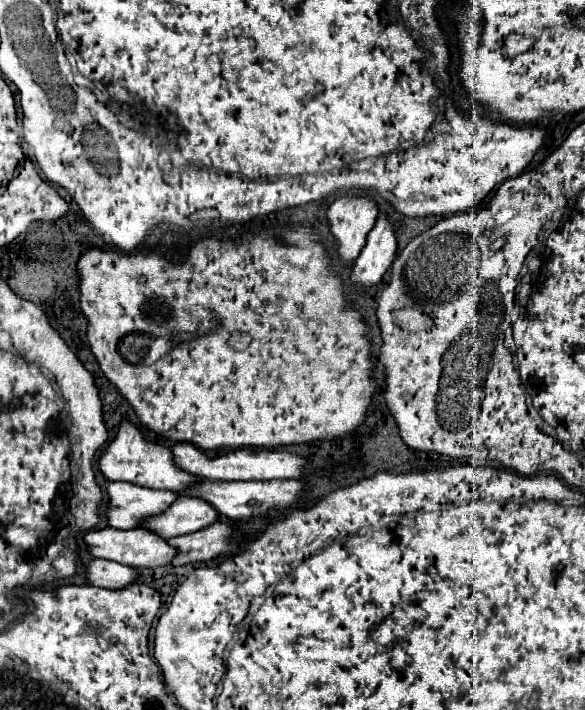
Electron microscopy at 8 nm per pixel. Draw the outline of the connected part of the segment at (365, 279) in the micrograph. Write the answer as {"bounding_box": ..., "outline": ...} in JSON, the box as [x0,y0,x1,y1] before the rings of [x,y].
{"bounding_box":[351,213,397,287],"outline":[[[379,213],[375,227],[367,235],[367,243],[361,249],[351,279],[361,287],[371,287],[381,281],[383,273],[391,267],[397,253],[397,237],[393,221],[387,213]]]}

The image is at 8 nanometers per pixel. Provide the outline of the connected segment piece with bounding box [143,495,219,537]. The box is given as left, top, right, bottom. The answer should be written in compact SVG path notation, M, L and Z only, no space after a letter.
M179 495L177 501L169 507L169 511L165 511L155 519L147 519L143 527L163 537L179 537L179 535L187 535L203 527L209 527L217 519L219 519L219 513L211 503L199 497Z

